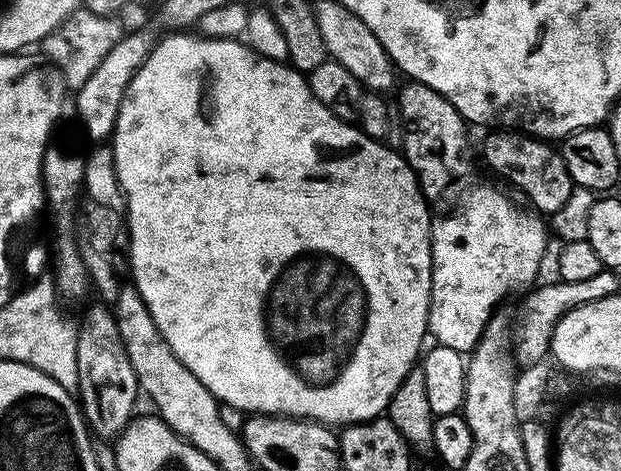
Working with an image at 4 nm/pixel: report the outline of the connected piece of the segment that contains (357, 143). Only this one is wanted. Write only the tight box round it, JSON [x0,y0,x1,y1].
[111,31,433,427]

